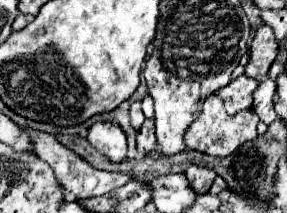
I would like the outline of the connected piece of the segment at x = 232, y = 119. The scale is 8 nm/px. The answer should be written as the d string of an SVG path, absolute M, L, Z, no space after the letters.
M210 95L204 101L200 119L196 119L196 123L192 123L188 127L188 131L184 133L184 143L186 143L188 149L202 151L202 153L208 153L208 155L216 155L216 157L224 157L224 155L230 155L238 145L256 139L258 121L260 119L258 119L258 115L252 109L244 109L244 111L238 111L236 115L228 115L224 111L222 99L216 97L216 95Z

